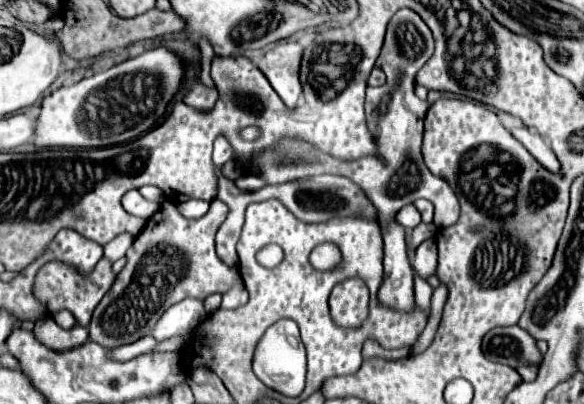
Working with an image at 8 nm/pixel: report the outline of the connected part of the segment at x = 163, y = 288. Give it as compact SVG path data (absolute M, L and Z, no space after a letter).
M214 199L208 213L194 221L182 217L174 203L164 201L160 211L148 219L144 231L128 249L128 263L118 273L116 283L94 309L88 325L90 339L106 349L134 343L140 337L150 335L152 325L156 325L162 313L184 297L204 301L212 293L226 293L238 281L238 273L224 265L214 251L214 235L226 215L228 207L220 199Z

